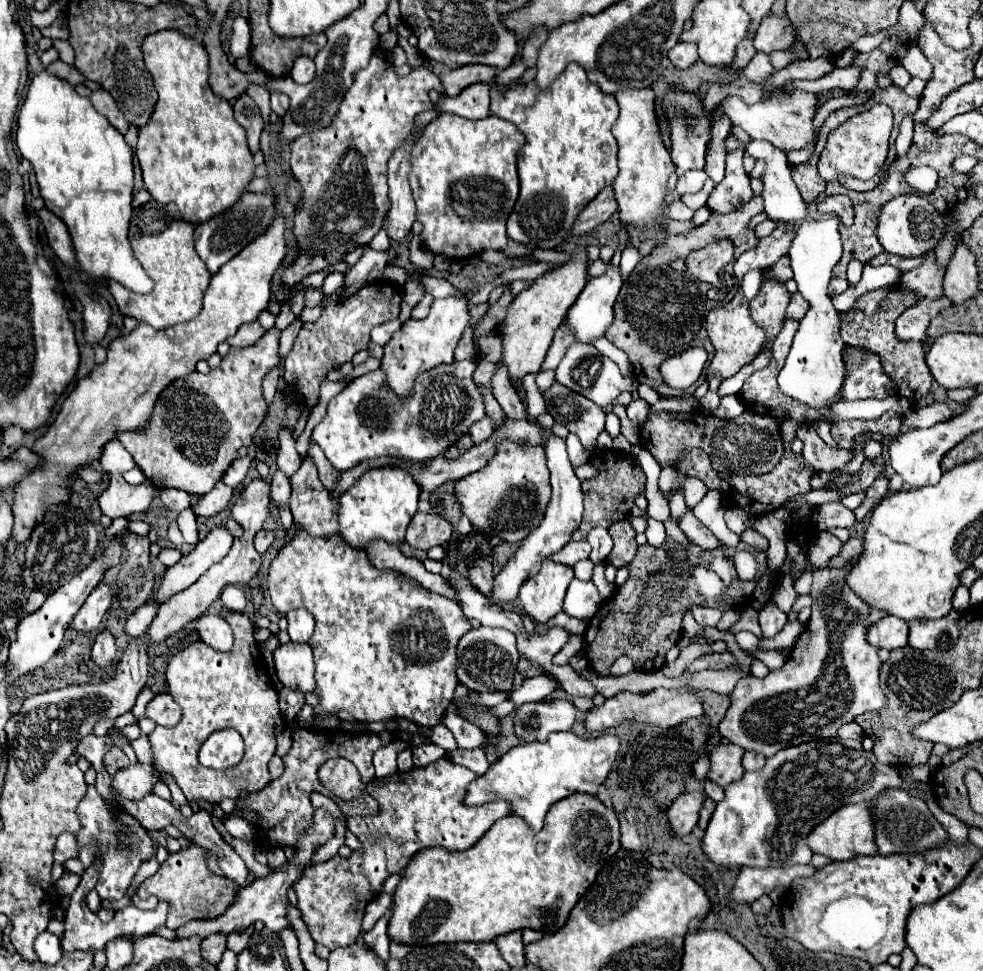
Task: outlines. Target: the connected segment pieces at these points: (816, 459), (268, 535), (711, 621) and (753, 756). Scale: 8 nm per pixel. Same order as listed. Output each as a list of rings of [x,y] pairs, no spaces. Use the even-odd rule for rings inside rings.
[[[801,424],[797,428],[797,438],[803,440],[805,448],[803,448],[803,458],[807,460],[807,464],[811,464],[817,472],[825,470],[825,472],[835,472],[845,468],[851,458],[853,452],[851,450],[841,450],[841,448],[831,448],[829,444],[825,444],[817,432],[813,424]]]
[[[261,529],[254,538],[255,549],[259,554],[264,554],[275,539],[275,531]]]
[[[693,606],[691,614],[697,620],[697,624],[701,624],[701,626],[717,626],[717,622],[721,618],[721,610],[705,608],[705,606]]]
[[[745,752],[743,754],[743,768],[745,770],[761,770],[765,766],[765,758],[759,754],[759,752]]]

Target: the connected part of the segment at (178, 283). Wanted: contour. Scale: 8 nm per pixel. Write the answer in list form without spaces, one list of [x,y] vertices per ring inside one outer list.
[[[149,200],[133,212],[129,242],[137,260],[145,266],[145,272],[155,280],[155,288],[151,294],[141,296],[125,290],[117,282],[109,282],[109,290],[121,314],[133,316],[153,328],[169,328],[173,324],[189,322],[201,312],[203,292],[209,286],[211,272],[195,252],[193,230],[195,226],[181,218],[181,212],[175,204],[157,204],[155,200]]]

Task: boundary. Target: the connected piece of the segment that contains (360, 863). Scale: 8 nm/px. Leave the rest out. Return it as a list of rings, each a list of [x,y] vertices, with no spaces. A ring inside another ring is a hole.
[[[331,758],[319,768],[321,784],[336,797],[353,800],[365,792],[379,802],[381,812],[377,816],[347,820],[347,828],[361,842],[361,848],[353,850],[349,858],[337,854],[327,862],[313,864],[305,868],[305,876],[293,884],[297,908],[301,910],[301,918],[305,920],[315,944],[323,944],[329,950],[353,944],[359,936],[367,904],[381,894],[387,876],[405,870],[415,852],[435,846],[449,852],[467,850],[491,828],[491,824],[495,824],[495,820],[509,814],[509,804],[505,802],[491,802],[473,808],[463,804],[467,784],[475,778],[477,776],[471,770],[453,764],[449,758],[441,758],[409,772],[373,778],[367,784],[363,784],[357,768],[345,758]]]

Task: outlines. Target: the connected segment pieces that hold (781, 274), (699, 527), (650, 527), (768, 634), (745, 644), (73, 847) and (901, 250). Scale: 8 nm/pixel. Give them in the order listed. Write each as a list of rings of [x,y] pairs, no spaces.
[[[789,256],[779,258],[769,270],[763,272],[763,280],[775,280],[775,282],[787,282],[791,278],[791,264],[789,264]]]
[[[687,510],[687,512],[685,512],[685,516],[683,516],[683,520],[681,520],[679,528],[685,532],[685,536],[687,536],[693,544],[701,546],[703,550],[723,548],[723,544],[715,538],[715,534],[713,534],[709,528],[705,528],[703,524],[699,524],[699,522],[697,522],[697,518],[693,516],[693,512],[691,512],[691,510]]]
[[[647,518],[647,544],[651,546],[665,546],[667,544],[667,534],[665,534],[665,526],[653,518]]]
[[[769,600],[769,602],[759,610],[759,624],[761,624],[763,636],[765,636],[765,638],[773,638],[773,636],[775,636],[777,632],[781,632],[783,626],[787,624],[787,614],[781,612],[773,600]]]
[[[737,632],[735,634],[735,640],[747,652],[757,652],[759,650],[759,646],[757,646],[759,644],[759,638],[755,634],[751,634],[751,632]]]
[[[61,834],[57,838],[55,844],[55,862],[67,862],[69,858],[77,858],[79,856],[79,848],[77,848],[77,838],[73,834]]]
[[[903,194],[899,198],[893,198],[881,210],[877,224],[877,238],[887,252],[905,258],[917,258],[927,254],[939,242],[941,230],[943,230],[943,216],[935,212],[933,204],[925,196]]]

